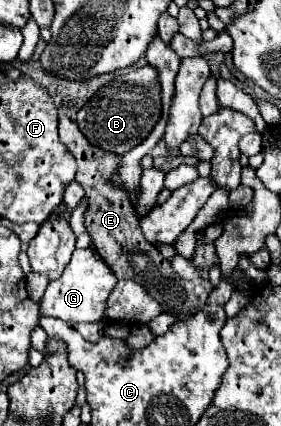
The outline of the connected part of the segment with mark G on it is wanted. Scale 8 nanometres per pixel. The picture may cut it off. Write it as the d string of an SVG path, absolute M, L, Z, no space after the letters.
M76 249L60 279L50 281L46 287L46 293L40 301L40 313L60 317L68 325L76 325L80 321L98 321L102 319L102 305L106 305L106 297L112 293L116 283L118 279L114 271L108 263L104 263L96 249Z

